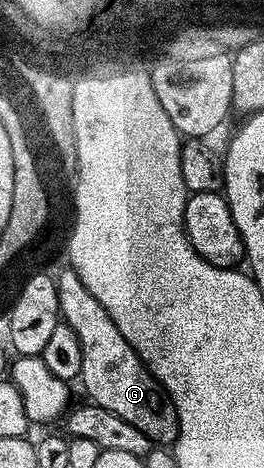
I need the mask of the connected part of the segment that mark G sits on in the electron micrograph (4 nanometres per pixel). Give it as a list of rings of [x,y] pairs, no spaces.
[[[65,265],[61,272],[56,272],[55,282],[61,319],[73,330],[75,337],[79,337],[79,353],[83,353],[79,384],[89,394],[88,402],[123,417],[123,421],[147,433],[154,445],[176,444],[179,425],[175,405],[129,344],[127,337],[119,333],[119,325],[115,325],[107,309],[95,301],[95,293],[83,285],[72,266]]]

